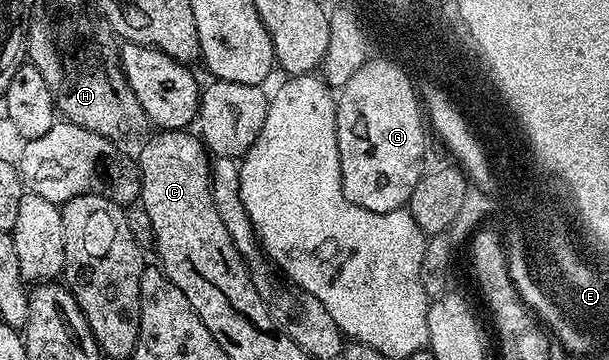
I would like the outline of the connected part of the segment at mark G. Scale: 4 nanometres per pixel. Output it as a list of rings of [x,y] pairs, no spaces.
[[[378,56],[370,57],[358,67],[345,86],[340,87],[335,101],[341,187],[347,200],[371,212],[402,209],[408,203],[411,192],[415,192],[415,184],[421,179],[423,173],[421,161],[425,158],[425,130],[427,132],[423,106],[419,101],[418,91],[415,89],[410,71],[401,68],[397,60],[384,64]]]

